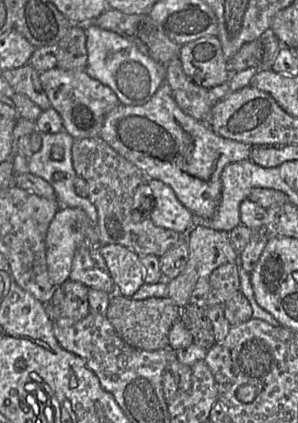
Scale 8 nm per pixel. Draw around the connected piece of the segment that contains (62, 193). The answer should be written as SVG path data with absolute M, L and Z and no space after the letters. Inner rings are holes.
M65 130L58 133L42 133L42 150L28 158L29 172L51 184L60 207L82 209L94 225L94 217L98 217L96 207L87 197L81 197L75 192L74 179L77 176L73 163L71 148L74 138ZM54 145L64 149L61 160L51 157Z

